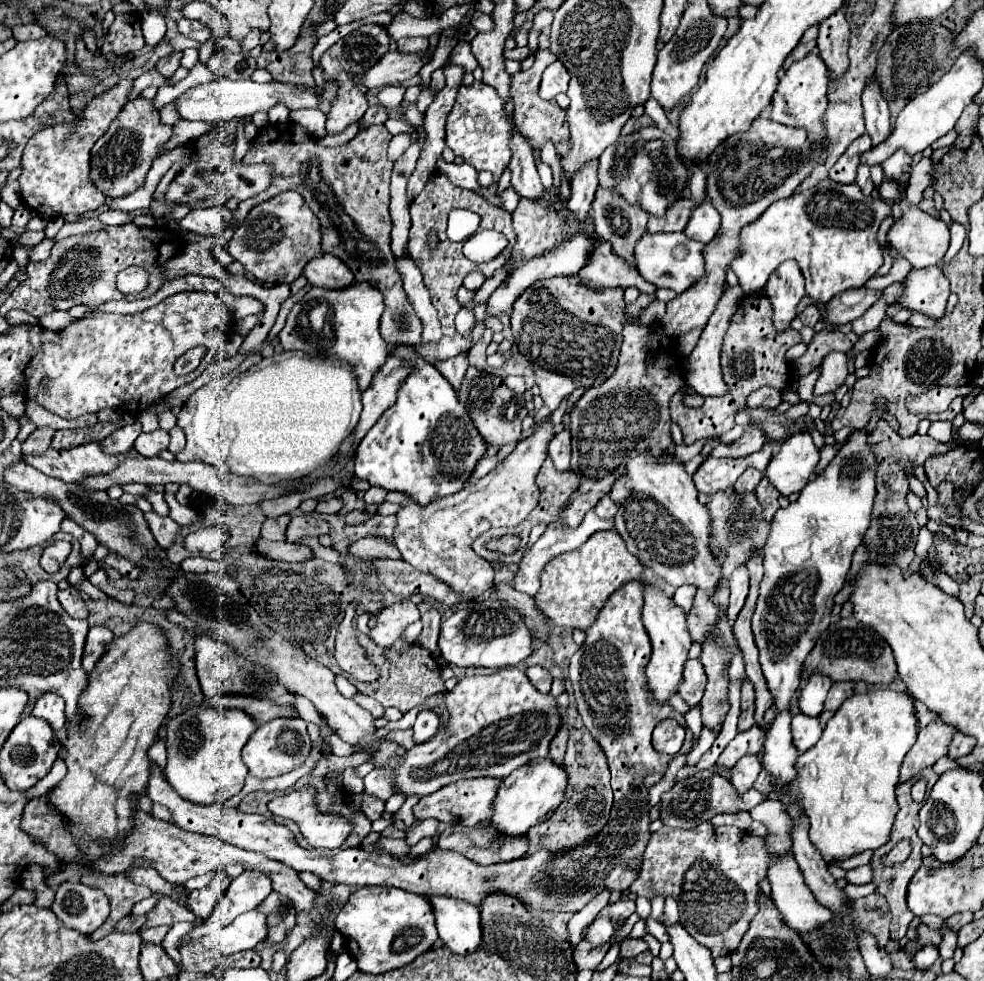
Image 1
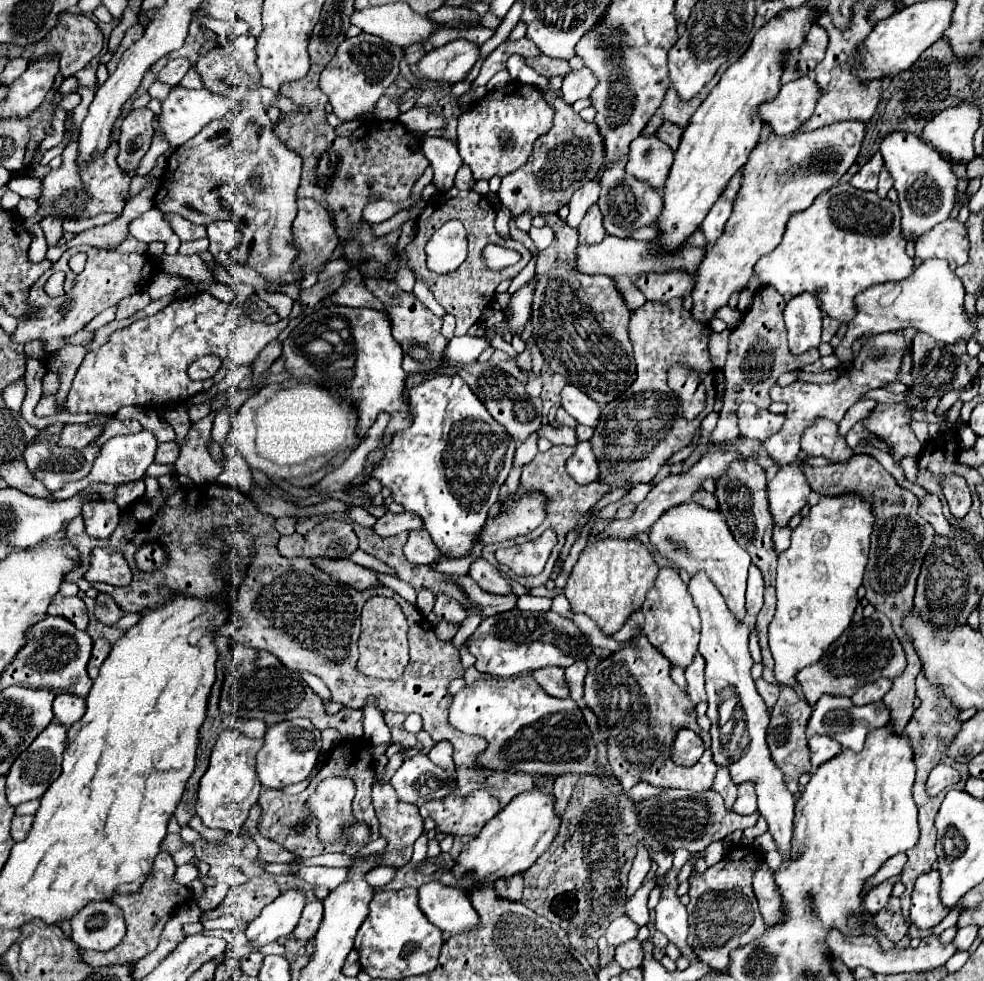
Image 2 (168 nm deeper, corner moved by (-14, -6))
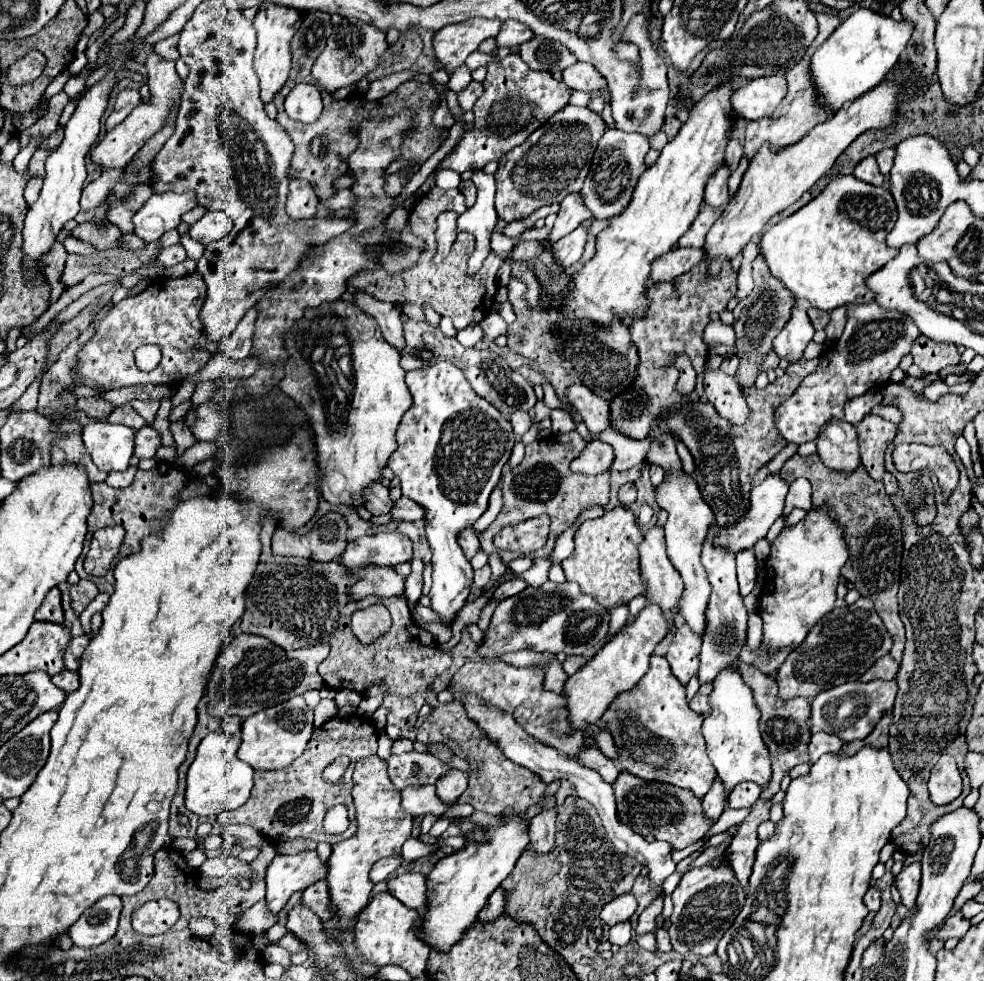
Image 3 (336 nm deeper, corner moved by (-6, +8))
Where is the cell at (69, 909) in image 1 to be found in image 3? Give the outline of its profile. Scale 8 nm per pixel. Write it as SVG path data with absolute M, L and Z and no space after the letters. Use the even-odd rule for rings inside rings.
M104 897L92 909L86 909L82 917L72 925L70 937L74 945L78 947L94 947L106 943L110 937L114 937L118 927L118 917L122 911L122 899L120 897Z

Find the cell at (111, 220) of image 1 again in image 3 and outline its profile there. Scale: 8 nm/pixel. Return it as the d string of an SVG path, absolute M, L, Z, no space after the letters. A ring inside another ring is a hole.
M190 189L184 193L154 193L134 215L134 231L148 243L158 241L166 231L176 229L182 221L182 215L194 209L196 203L196 193Z

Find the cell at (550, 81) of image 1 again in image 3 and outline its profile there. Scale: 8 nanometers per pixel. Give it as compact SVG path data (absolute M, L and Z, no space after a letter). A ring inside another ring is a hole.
M576 63L564 69L564 83L576 91L598 91L606 87L606 79L590 63Z

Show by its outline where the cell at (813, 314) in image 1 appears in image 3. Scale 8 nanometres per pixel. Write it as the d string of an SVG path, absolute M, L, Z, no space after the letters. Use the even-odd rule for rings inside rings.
M814 307L808 309L808 317L810 317L810 321L812 321L812 325L814 325L816 331L824 329L828 325L828 321L830 321L830 313L828 311L818 311Z

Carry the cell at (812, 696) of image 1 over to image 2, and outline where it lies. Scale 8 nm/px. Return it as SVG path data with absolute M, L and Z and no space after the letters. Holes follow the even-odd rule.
M822 695L814 707L812 707L812 717L808 721L808 735L828 735L836 739L842 747L848 747L852 751L860 751L864 747L864 739L868 731L884 725L890 721L890 711L882 701L869 703L861 707L856 707L850 697L838 697L838 695Z

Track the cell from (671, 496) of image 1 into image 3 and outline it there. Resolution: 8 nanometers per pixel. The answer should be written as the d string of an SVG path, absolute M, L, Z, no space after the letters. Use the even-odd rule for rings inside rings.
M716 525L710 527L708 537L704 541L704 549L702 549L702 565L708 573L712 593L710 593L710 599L706 605L706 629L702 635L702 649L698 653L700 683L714 681L722 669L726 669L728 665L734 665L738 661L740 651L746 645L746 629L748 629L748 613L746 613L746 607L742 603L742 595L738 593L734 553L728 553L724 549L716 549L712 545L714 537L716 537Z

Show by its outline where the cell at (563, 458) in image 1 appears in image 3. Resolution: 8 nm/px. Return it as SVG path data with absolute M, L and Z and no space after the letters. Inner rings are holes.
M592 441L580 453L578 461L572 461L572 471L586 473L586 475L598 475L598 473L610 471L612 461L614 461L614 449L608 443Z

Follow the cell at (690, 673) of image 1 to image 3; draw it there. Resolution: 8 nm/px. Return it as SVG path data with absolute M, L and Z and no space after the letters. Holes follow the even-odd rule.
M684 623L676 629L672 643L666 651L666 661L672 667L674 677L686 685L692 675L696 675L696 653L700 651L700 635L690 631L690 627Z

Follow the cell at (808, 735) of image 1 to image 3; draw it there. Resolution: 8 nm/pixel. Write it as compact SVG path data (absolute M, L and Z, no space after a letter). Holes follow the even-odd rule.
M814 733L812 739L810 739L810 745L808 745L812 763L818 761L826 753L838 753L842 749L842 745L844 743L840 741L840 737L832 737L832 735L826 735L826 733Z

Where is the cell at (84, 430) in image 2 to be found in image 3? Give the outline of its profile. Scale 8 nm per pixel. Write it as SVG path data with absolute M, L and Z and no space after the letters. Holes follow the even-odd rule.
M84 397L78 399L78 407L82 411L86 411L86 415L92 419L106 419L114 409L112 403L104 401L104 399L94 399L94 397L92 399L84 399Z

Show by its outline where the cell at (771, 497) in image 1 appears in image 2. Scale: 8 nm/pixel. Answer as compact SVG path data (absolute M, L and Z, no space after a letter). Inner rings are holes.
M774 525L774 543L776 543L776 551L780 553L780 551L784 551L784 549L788 549L788 543L790 543L790 533L792 533L792 529L790 529L790 525L786 525L786 527L780 527L780 525Z

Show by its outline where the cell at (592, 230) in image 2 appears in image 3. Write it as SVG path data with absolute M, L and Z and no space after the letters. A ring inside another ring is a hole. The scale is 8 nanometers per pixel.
M584 221L578 229L574 229L568 237L560 239L556 245L552 245L552 257L556 261L558 267L562 267L562 271L566 271L572 263L576 263L582 257L584 251L584 243L586 243L586 227L590 225L590 221Z

